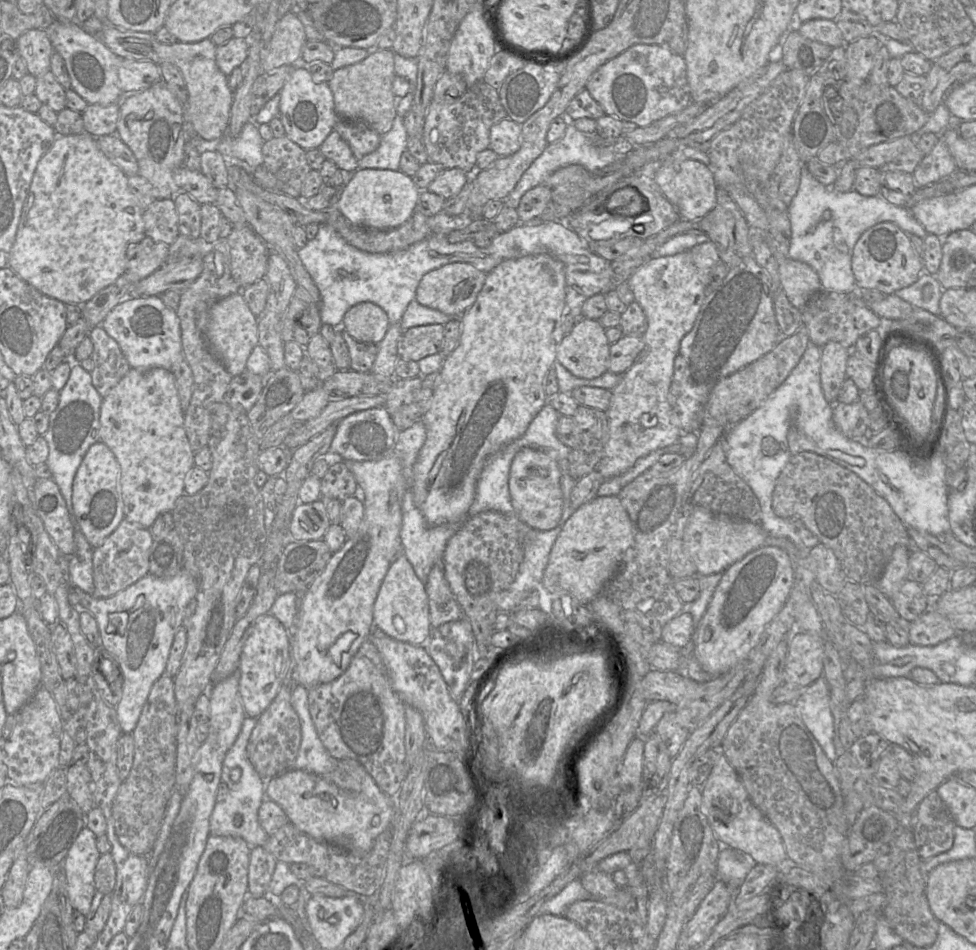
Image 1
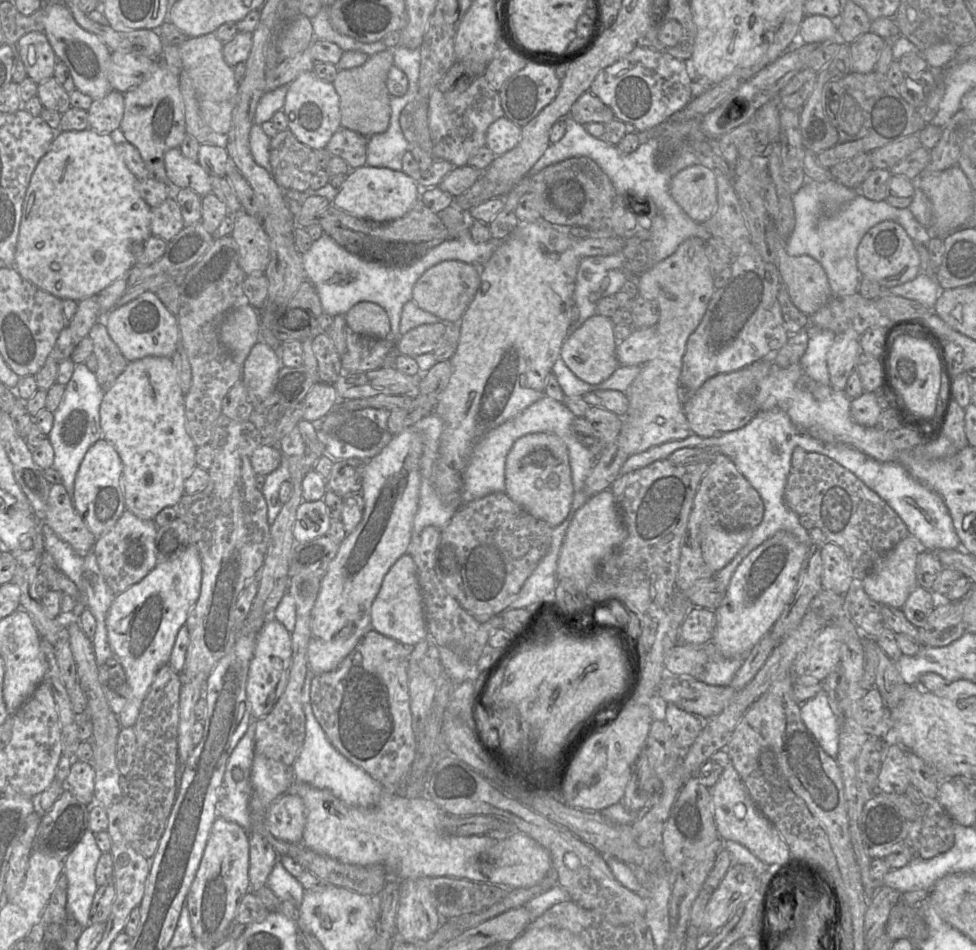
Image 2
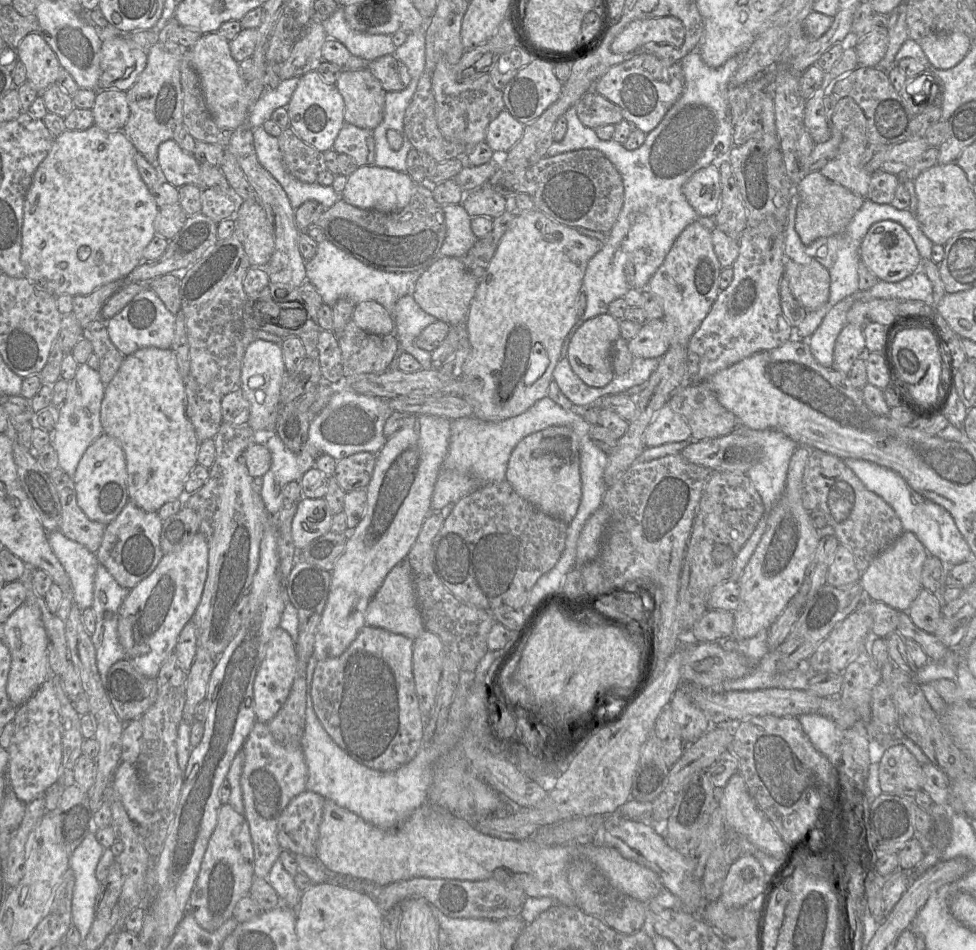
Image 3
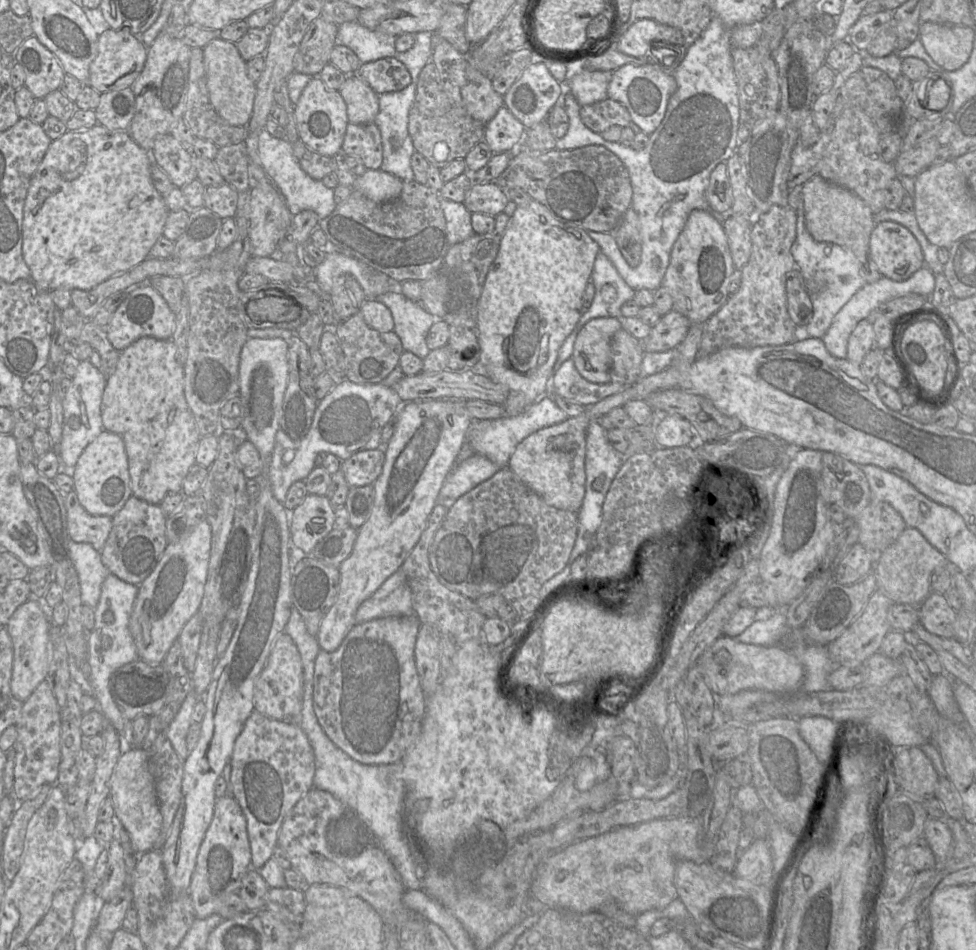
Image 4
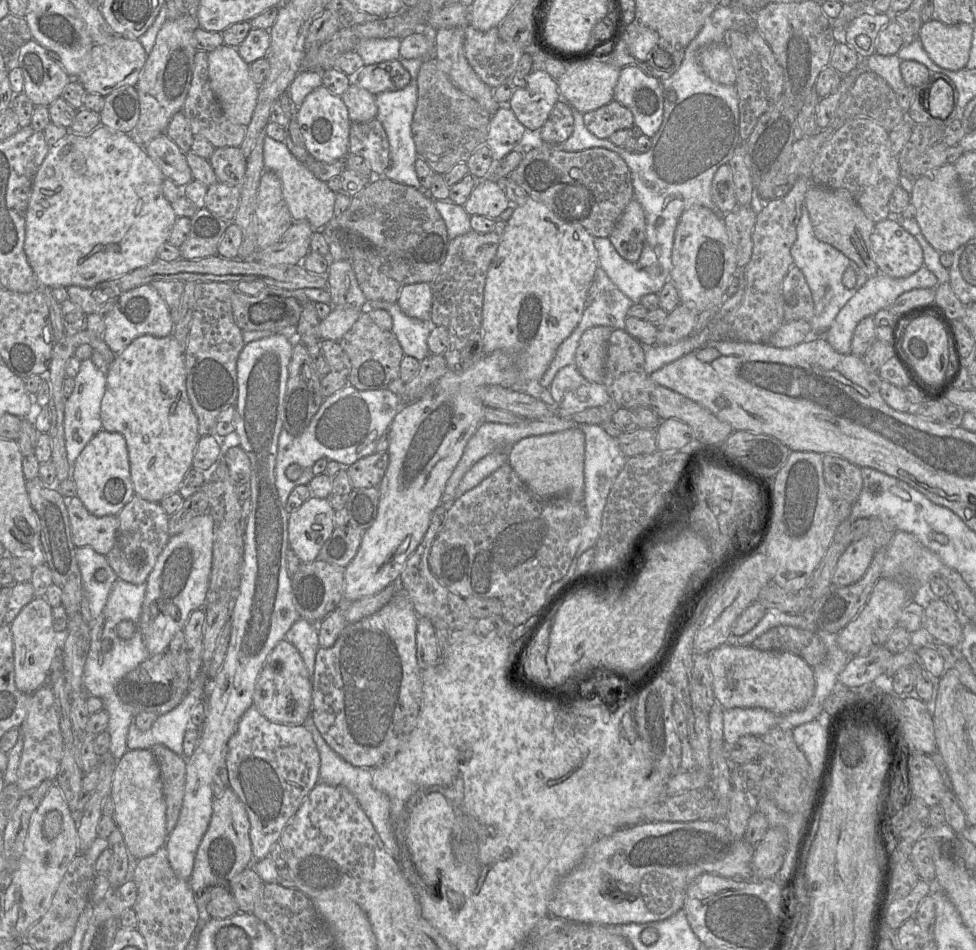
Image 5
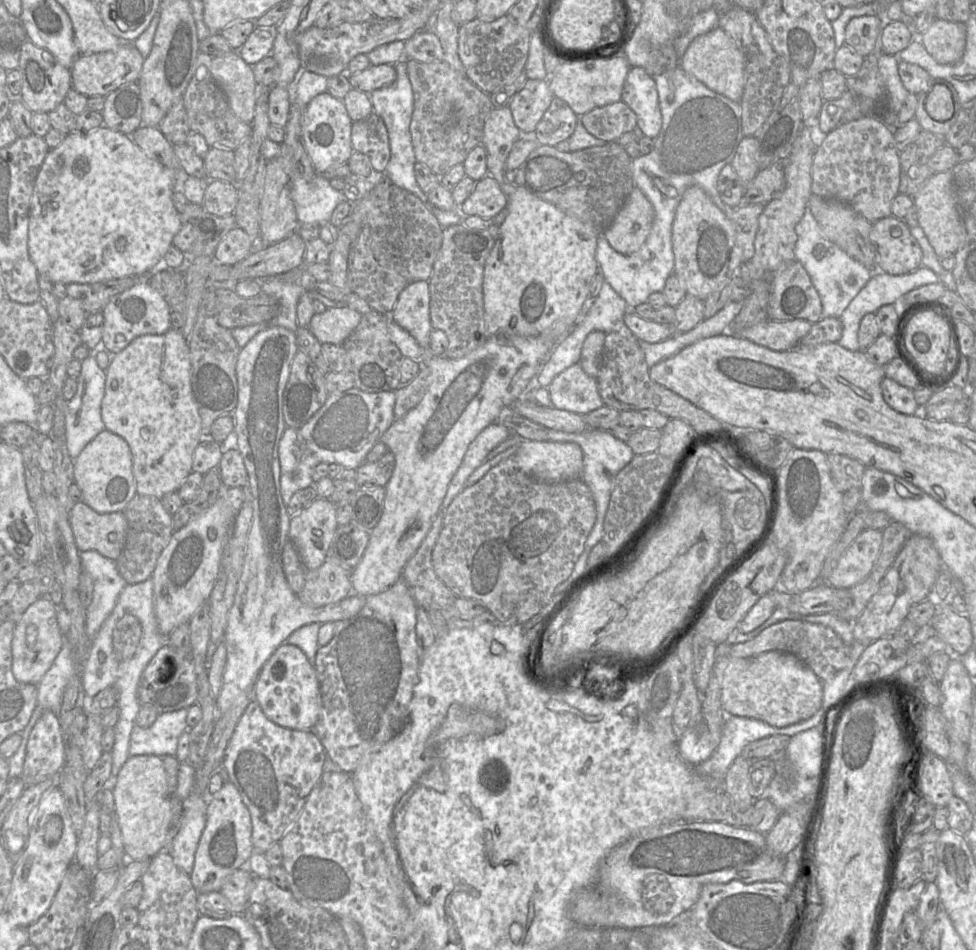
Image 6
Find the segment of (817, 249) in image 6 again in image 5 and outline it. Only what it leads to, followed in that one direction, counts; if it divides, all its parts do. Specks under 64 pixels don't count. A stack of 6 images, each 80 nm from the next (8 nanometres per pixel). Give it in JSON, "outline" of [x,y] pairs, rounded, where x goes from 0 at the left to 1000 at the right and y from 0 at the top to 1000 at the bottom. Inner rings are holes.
{"outline":[[[825,214],[821,219],[821,228],[817,237],[817,252],[810,261],[810,268],[814,279],[822,285],[832,309],[834,332],[830,337],[831,347],[833,352],[842,352],[844,355],[860,327],[888,297],[890,292],[863,265],[836,251]],[[868,283],[874,284],[877,289],[877,299],[872,304],[867,303],[863,298],[864,288]]]}

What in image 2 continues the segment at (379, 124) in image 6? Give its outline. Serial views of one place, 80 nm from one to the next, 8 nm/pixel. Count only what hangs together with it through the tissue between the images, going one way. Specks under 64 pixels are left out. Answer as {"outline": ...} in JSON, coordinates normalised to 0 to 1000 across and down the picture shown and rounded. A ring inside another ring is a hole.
{"outline":[[[351,133],[342,140],[334,157],[351,166],[360,178],[375,174],[377,144]]]}

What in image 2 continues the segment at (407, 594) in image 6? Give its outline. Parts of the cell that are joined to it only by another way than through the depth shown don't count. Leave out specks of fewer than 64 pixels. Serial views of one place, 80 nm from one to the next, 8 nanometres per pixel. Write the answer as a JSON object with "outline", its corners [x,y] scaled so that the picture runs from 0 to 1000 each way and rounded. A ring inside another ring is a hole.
{"outline":[[[379,661],[341,706],[322,711],[318,719],[321,752],[341,786],[395,832],[408,829],[427,785],[419,731],[420,681]]]}

